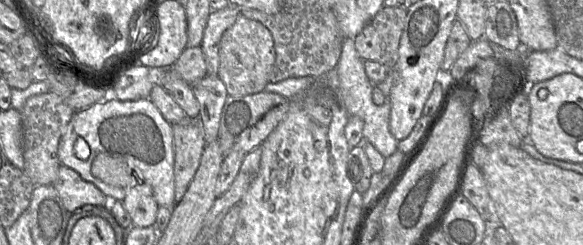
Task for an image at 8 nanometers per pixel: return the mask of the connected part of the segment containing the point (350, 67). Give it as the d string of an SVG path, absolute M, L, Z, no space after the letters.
M344 38L339 61L334 68L338 96L349 115L356 115L364 122L363 139L370 142L385 158L397 151L398 140L390 132L389 96L382 105L374 104L372 92L374 84L368 79L364 70L364 60L359 56L353 38Z

